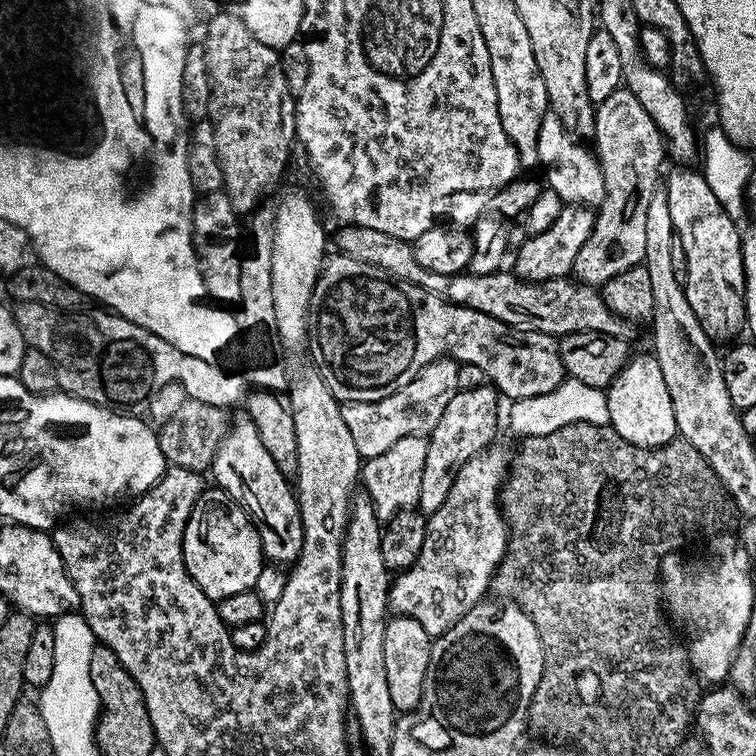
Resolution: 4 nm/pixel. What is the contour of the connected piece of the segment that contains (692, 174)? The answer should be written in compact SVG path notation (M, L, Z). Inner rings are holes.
M676 166L669 174L668 181L663 181L662 191L666 194L666 202L670 206L670 222L676 228L678 237L678 247L685 251L688 259L688 269L686 270L686 282L684 293L686 302L690 302L690 310L698 318L702 330L713 341L728 340L731 336L736 336L745 327L744 319L744 263L742 262L742 250L740 242L742 239L741 229L736 229L737 221L722 210L722 202L714 198L714 190L706 182L703 171L692 166Z

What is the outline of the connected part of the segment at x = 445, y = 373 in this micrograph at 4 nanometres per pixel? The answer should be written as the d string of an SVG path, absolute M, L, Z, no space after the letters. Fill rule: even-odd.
M434 360L413 380L406 382L406 386L386 398L374 402L349 400L341 403L340 413L354 438L354 446L358 446L358 454L362 458L386 454L398 438L431 433L432 428L438 426L438 418L446 414L446 406L450 406L450 398L454 398L458 390L459 369L460 365L455 360Z

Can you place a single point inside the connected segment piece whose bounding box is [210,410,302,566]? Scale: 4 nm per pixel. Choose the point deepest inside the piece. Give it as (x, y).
(242, 467)

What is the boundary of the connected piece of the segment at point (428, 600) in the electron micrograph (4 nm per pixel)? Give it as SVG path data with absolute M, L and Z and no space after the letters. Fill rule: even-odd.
M496 447L482 449L456 471L450 494L446 494L442 506L438 506L438 510L427 517L426 538L414 566L399 573L391 581L388 590L389 609L397 616L414 618L414 622L418 622L418 626L422 626L422 630L426 630L433 638L441 636L449 626L458 622L461 616L485 599L484 591L489 591L496 567L502 562L504 550L508 545L508 526L504 522L499 498L510 456Z

